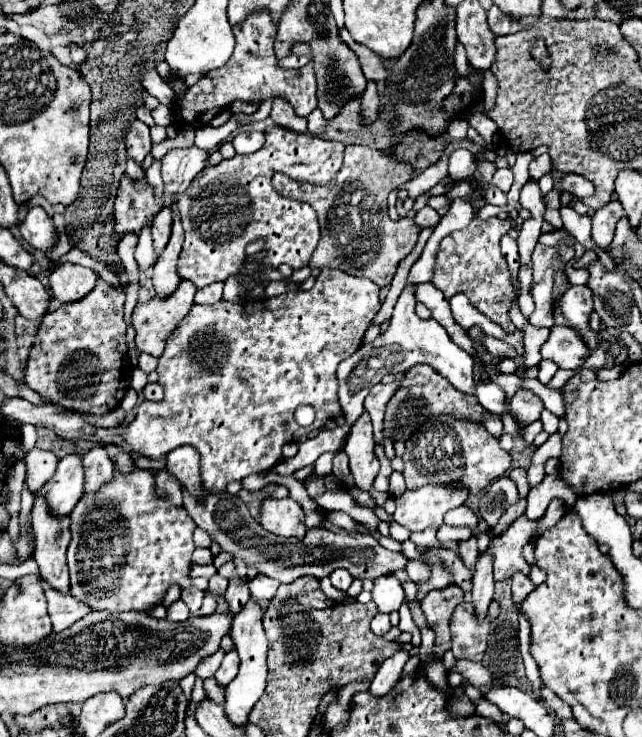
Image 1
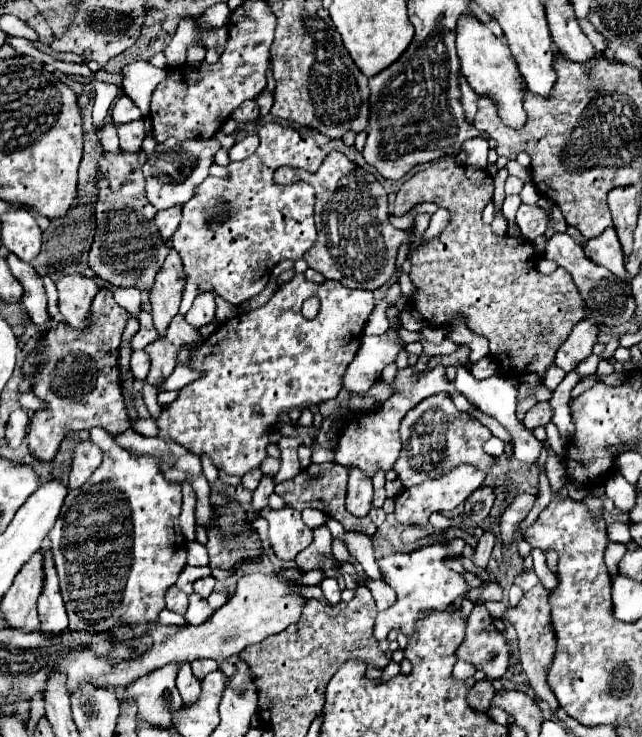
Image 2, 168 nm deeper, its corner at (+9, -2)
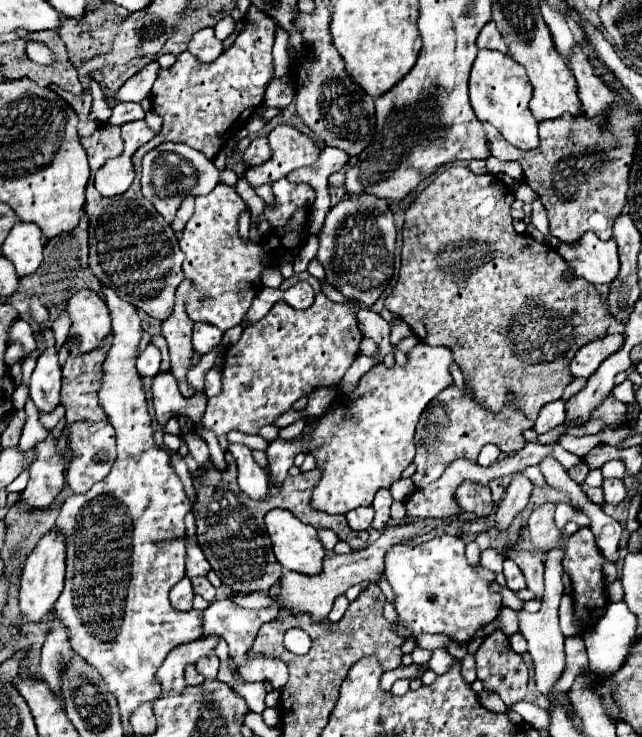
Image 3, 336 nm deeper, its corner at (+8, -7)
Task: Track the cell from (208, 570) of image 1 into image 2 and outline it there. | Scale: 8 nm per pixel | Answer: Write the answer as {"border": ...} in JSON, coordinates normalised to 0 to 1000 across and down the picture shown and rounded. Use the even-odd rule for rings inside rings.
{"border":[[[299,805],[296,810],[293,810],[293,815],[296,815],[296,821],[293,821],[293,829],[290,829],[290,843],[296,845],[296,848],[312,848],[312,845],[318,845],[333,829],[324,824],[324,818],[321,818],[321,813],[315,813],[312,807],[305,807],[305,805]]]}

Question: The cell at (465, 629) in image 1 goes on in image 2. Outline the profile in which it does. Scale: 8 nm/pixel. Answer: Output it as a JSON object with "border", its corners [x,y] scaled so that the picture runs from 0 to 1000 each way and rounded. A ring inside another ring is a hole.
{"border":[[[741,815],[735,832],[726,840],[726,864],[713,875],[710,891],[717,897],[735,900],[741,908],[754,910],[757,919],[773,921],[788,913],[791,889],[794,878],[782,859],[766,848],[757,821]]]}

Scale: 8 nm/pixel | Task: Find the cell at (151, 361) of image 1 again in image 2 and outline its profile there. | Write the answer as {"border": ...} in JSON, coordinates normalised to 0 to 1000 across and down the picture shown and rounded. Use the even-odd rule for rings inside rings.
{"border":[[[209,476],[206,479],[206,490],[202,490],[202,498],[206,498],[206,506],[212,514],[227,514],[231,509],[231,501],[234,501],[234,487],[224,476]]]}

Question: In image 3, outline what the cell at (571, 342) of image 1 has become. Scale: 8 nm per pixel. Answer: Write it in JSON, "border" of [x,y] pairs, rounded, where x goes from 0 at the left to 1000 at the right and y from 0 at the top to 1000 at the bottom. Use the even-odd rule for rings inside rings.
{"border":[[[945,453],[936,461],[911,467],[893,486],[886,502],[889,507],[899,510],[921,510],[927,499],[942,488],[942,483],[952,483],[952,478],[961,478],[970,469],[970,453]]]}

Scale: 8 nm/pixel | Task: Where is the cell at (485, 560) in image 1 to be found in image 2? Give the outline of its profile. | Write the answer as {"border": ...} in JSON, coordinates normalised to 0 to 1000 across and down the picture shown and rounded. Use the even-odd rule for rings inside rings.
{"border":[[[757,718],[754,726],[748,729],[745,739],[738,742],[738,753],[735,753],[738,769],[745,769],[745,772],[760,769],[760,758],[763,758],[763,750],[769,745],[769,737],[773,737],[773,726],[766,723],[766,718]]]}

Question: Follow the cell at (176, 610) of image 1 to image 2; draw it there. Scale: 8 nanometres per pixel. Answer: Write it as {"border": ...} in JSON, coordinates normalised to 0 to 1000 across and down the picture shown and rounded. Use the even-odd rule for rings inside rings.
{"border":[[[265,796],[259,805],[259,826],[271,829],[277,834],[287,834],[290,824],[293,824],[293,807],[277,802],[274,796]]]}

